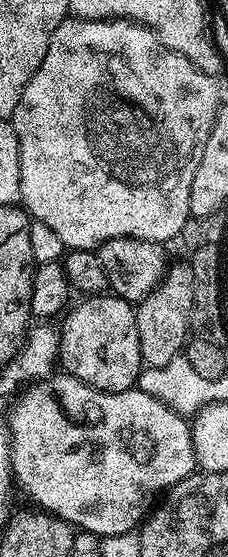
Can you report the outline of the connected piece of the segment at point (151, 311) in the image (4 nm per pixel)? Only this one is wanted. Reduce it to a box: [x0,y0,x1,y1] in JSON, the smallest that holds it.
[136,264,194,367]

